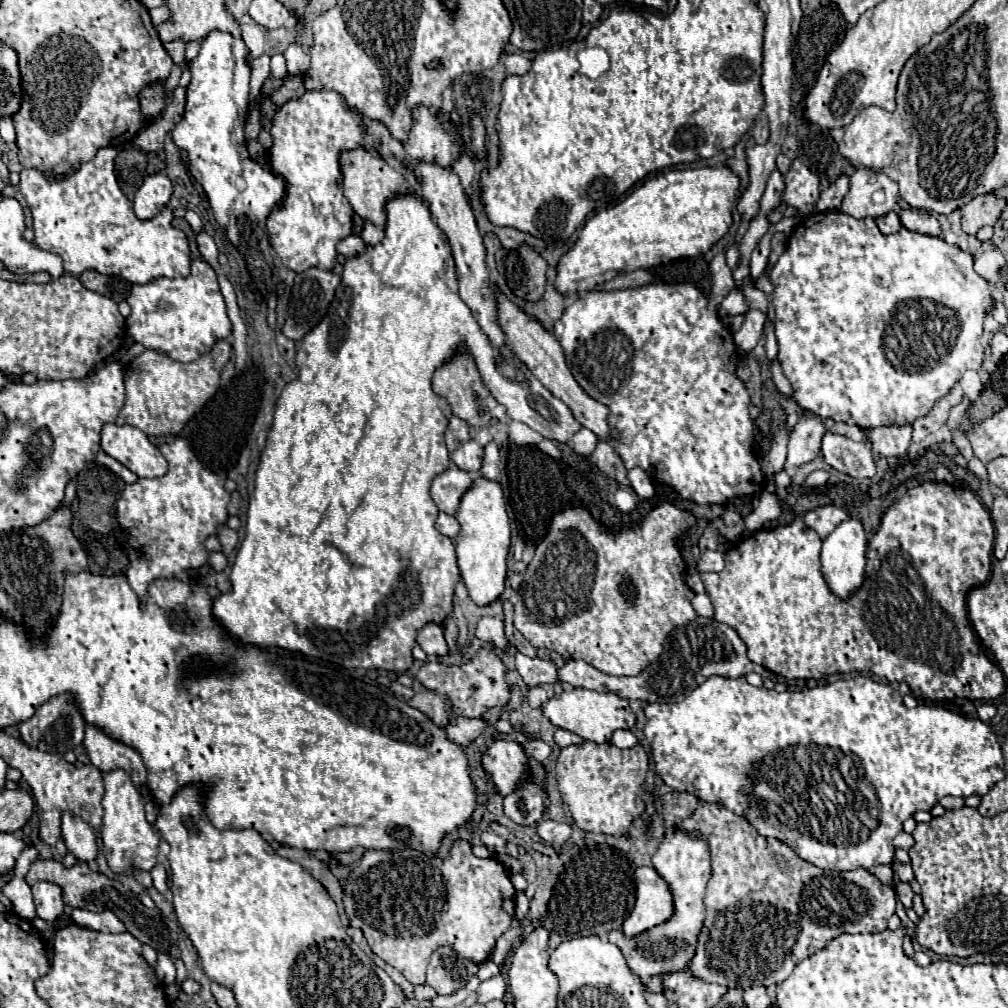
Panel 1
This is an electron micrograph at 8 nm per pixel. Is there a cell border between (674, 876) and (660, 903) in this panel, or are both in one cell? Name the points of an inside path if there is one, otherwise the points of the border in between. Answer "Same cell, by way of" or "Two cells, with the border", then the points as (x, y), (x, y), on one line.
Two cells, with the border (664, 923), (664, 921), (672, 917), (674, 904), (668, 883), (664, 881), (663, 877), (658, 875), (656, 869)

